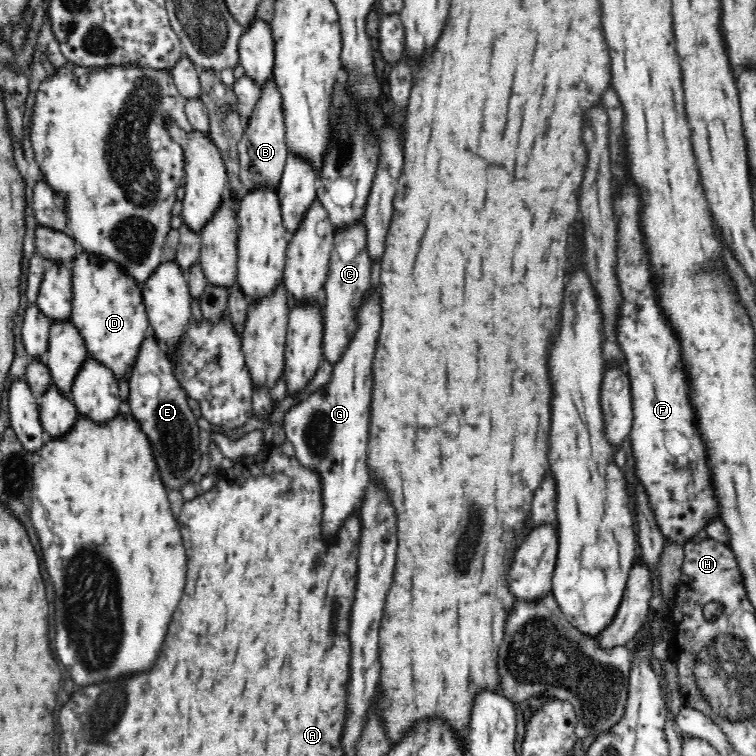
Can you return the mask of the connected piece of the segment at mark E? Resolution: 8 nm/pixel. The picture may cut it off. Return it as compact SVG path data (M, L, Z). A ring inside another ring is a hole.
M148 331L140 345L128 382L130 414L140 423L142 431L152 443L152 453L154 453L160 477L166 485L166 492L172 489L181 490L183 484L192 482L202 462L199 414L188 405L189 396L177 381L173 364L166 353L160 349L152 331Z

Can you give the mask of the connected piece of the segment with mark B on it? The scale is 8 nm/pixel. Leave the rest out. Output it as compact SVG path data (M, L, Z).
M274 77L261 88L261 95L246 124L242 139L238 142L240 183L247 191L256 187L278 187L288 160L288 148L284 138L284 109L282 95Z

